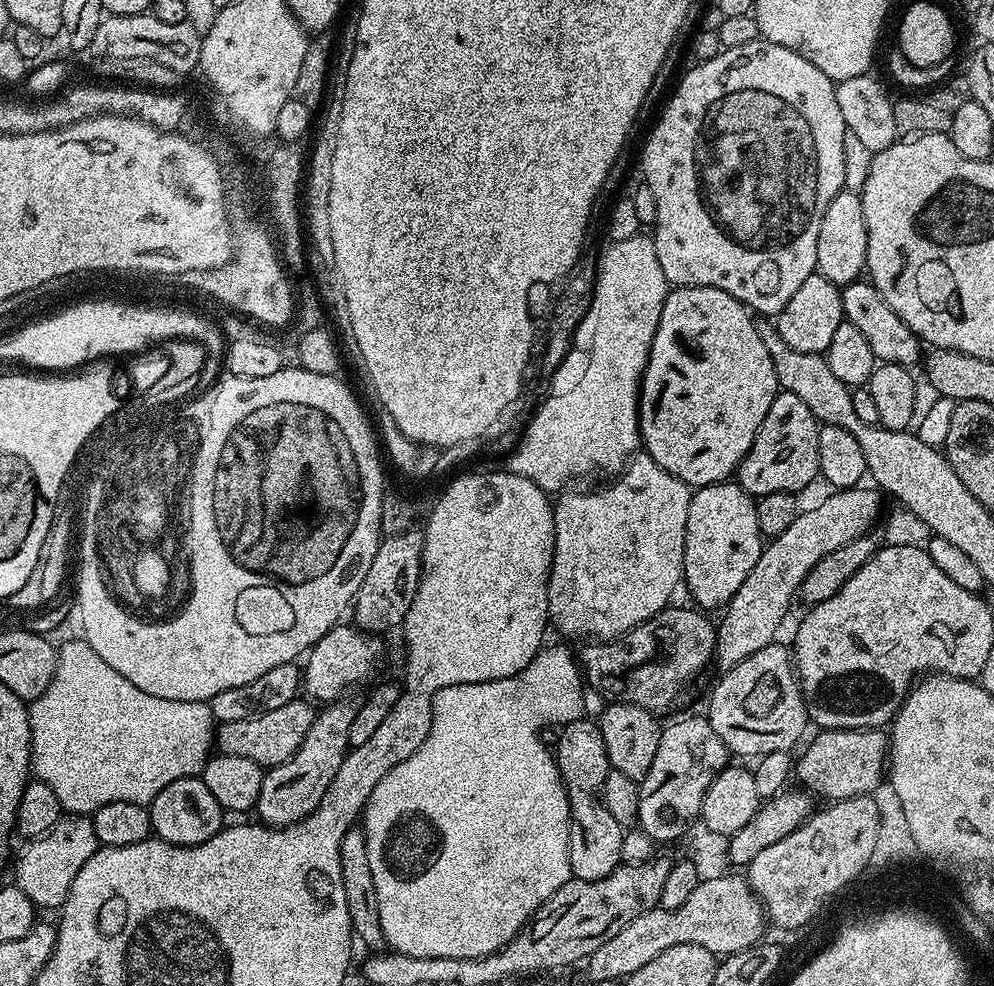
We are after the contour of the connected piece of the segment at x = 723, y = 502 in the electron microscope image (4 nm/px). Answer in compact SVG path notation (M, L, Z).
M736 482L708 484L705 488L697 488L692 492L690 514L686 514L686 542L684 543L684 575L683 583L688 584L688 592L697 600L701 609L723 609L736 591L746 582L746 574L754 570L754 562L758 562L762 551L762 537L758 526L756 500L749 496L745 488Z

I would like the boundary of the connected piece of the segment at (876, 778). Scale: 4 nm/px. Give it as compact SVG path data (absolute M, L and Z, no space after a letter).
M825 728L815 733L817 736L813 738L808 744L808 749L805 750L794 764L794 776L798 781L800 779L799 787L807 790L813 797L819 798L819 796L825 796L825 801L835 802L838 800L848 800L851 796L867 796L875 793L875 788L885 783L886 780L886 765L888 762L888 738L889 733L881 730L880 728Z

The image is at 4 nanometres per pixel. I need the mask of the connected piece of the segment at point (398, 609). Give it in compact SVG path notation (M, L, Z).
M411 530L397 536L385 535L381 539L374 554L374 562L370 562L370 570L366 570L366 578L362 578L362 586L358 586L358 594L350 608L350 616L353 616L351 619L361 632L380 634L376 632L388 632L391 628L399 629L403 625L406 610L410 610L410 602L414 602L414 594L418 590L423 545L424 534L420 530Z

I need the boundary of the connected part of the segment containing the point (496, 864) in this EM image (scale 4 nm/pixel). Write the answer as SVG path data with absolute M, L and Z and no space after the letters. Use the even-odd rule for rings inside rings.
M551 644L541 648L530 666L526 666L526 670L516 676L494 682L446 686L432 695L432 721L426 742L422 742L422 746L410 758L406 758L406 762L398 762L398 766L394 766L394 770L390 770L382 778L382 782L374 786L374 794L370 794L365 802L362 827L366 838L366 854L370 856L370 874L374 874L374 891L378 894L378 918L384 942L391 951L414 958L477 960L489 956L505 948L531 920L533 914L551 898L553 892L573 879L568 857L568 824L572 820L572 809L568 807L568 791L564 788L564 780L556 765L553 749L544 745L539 732L547 724L563 726L585 715L586 684L574 652L564 644Z

